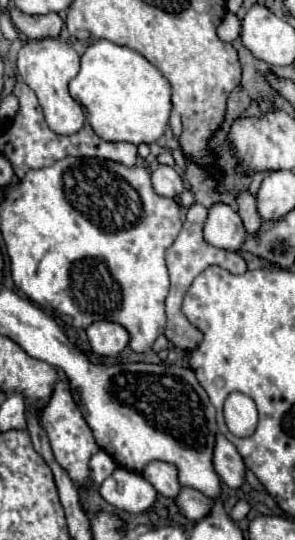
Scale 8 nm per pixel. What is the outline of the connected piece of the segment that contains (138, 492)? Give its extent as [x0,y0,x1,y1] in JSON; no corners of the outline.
[101,467,157,513]

